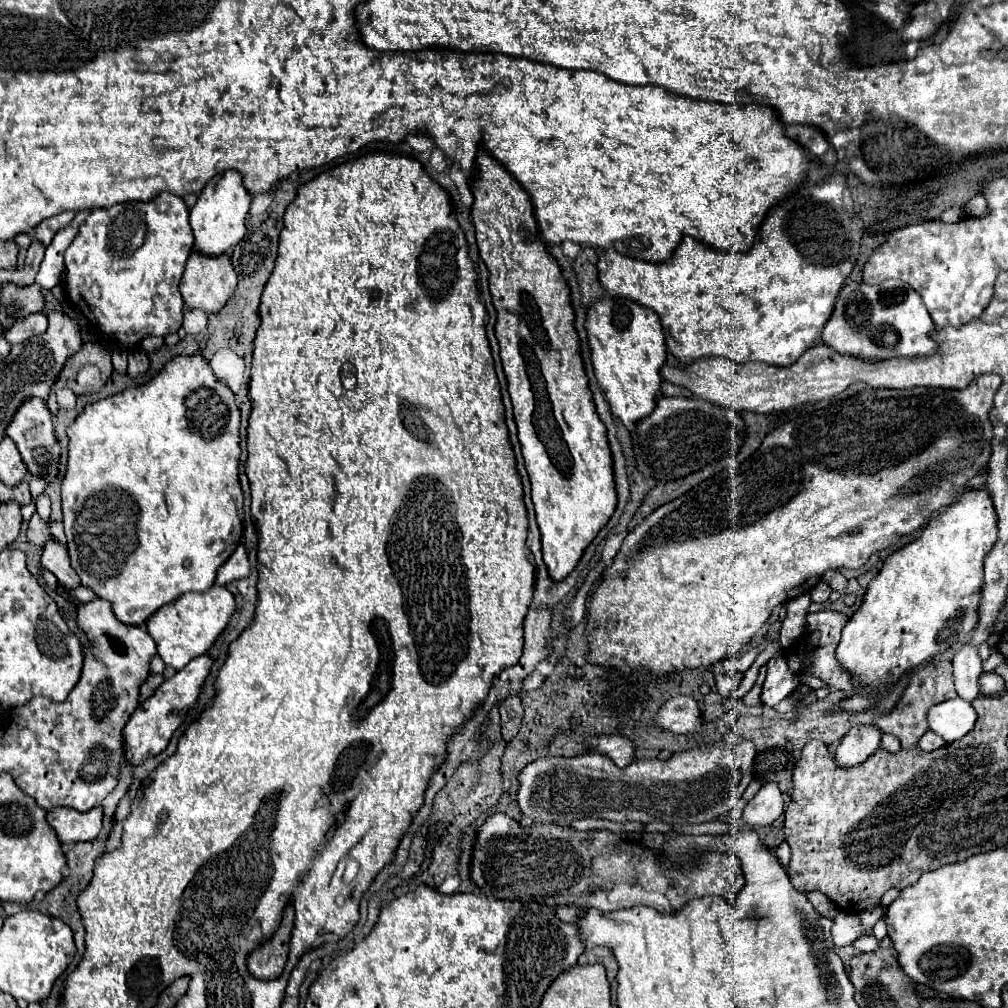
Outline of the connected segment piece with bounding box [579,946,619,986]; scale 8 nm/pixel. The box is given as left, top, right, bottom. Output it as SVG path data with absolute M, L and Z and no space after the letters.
M585 948L585 952L579 956L579 964L587 964L589 962L601 962L607 970L607 980L615 986L615 976L617 976L617 960L615 956L611 954L611 948Z

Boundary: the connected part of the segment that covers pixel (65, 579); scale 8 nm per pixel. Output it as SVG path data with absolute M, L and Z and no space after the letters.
M49 536L49 540L43 546L41 564L49 572L53 572L61 580L61 584L67 584L69 588L79 586L79 578L77 578L77 574L73 572L73 568L69 564L69 556L67 556L65 546L61 542L57 542L53 536Z

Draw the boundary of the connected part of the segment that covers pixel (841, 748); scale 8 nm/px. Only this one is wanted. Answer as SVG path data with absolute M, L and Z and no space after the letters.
M855 726L837 746L835 762L841 768L853 768L863 764L881 742L881 732L875 726Z

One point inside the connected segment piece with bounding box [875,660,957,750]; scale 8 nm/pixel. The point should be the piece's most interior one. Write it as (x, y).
(931, 685)

